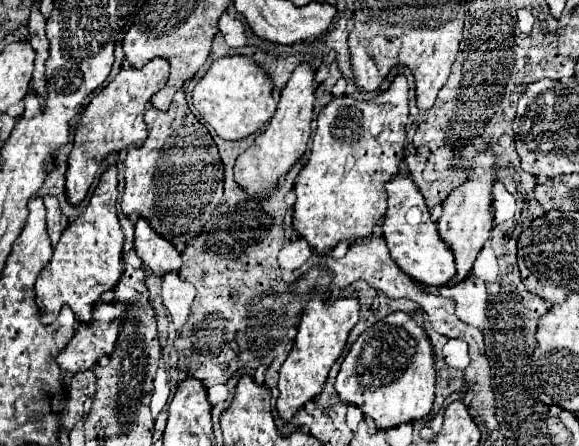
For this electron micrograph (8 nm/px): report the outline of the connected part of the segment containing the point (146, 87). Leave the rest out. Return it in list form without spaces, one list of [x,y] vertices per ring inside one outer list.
[[[151,60],[143,68],[123,68],[115,80],[111,80],[105,90],[95,94],[91,102],[81,112],[81,118],[75,126],[75,138],[73,148],[67,158],[67,172],[65,172],[65,194],[71,206],[79,206],[87,192],[91,182],[95,180],[99,164],[107,158],[107,154],[121,152],[129,146],[141,146],[147,136],[147,128],[143,122],[143,112],[147,102],[155,92],[159,92],[165,86],[165,80],[169,76],[169,64],[165,60]]]

